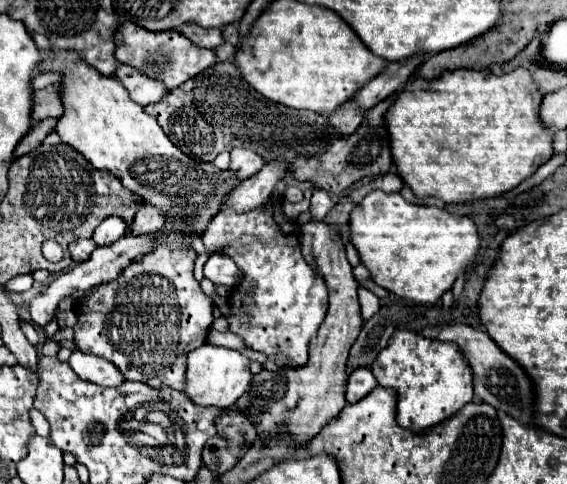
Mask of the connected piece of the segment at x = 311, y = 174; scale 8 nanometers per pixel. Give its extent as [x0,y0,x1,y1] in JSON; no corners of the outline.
[146,61,398,193]

